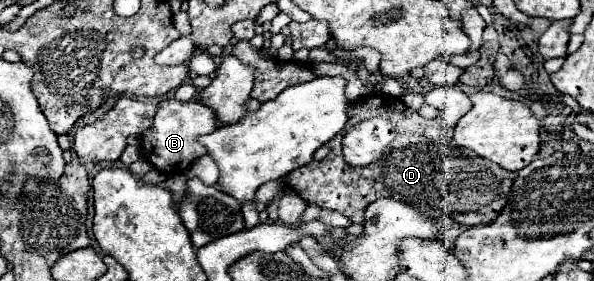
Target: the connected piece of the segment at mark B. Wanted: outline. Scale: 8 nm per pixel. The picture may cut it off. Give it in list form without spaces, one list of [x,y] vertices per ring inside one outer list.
[[[162,99],[158,103],[158,113],[154,115],[154,125],[142,133],[142,155],[148,159],[158,171],[164,173],[184,173],[186,167],[192,165],[198,157],[206,153],[206,147],[198,141],[200,135],[218,129],[218,119],[214,109],[206,107],[198,101],[176,101],[176,99]]]

